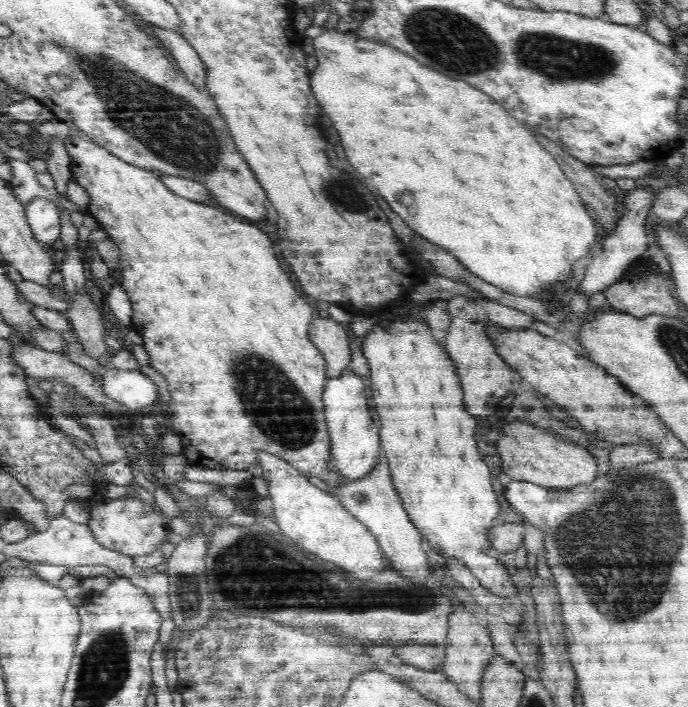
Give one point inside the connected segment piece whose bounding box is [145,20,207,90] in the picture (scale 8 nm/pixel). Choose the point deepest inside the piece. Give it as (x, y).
(187, 60)

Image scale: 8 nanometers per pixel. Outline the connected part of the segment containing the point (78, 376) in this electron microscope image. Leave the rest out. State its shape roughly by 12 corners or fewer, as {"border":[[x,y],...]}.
{"border":[[11,340],[10,357],[28,378],[60,382],[82,398],[124,410],[96,374],[58,352]]}

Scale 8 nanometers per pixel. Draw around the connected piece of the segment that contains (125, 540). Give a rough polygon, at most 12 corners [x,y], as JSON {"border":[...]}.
{"border":[[127,494],[90,509],[104,547],[148,556],[168,542],[170,520]]}

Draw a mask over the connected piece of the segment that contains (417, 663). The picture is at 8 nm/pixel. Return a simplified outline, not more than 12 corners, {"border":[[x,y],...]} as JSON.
{"border":[[404,642],[395,647],[403,663],[436,672],[445,649]]}

